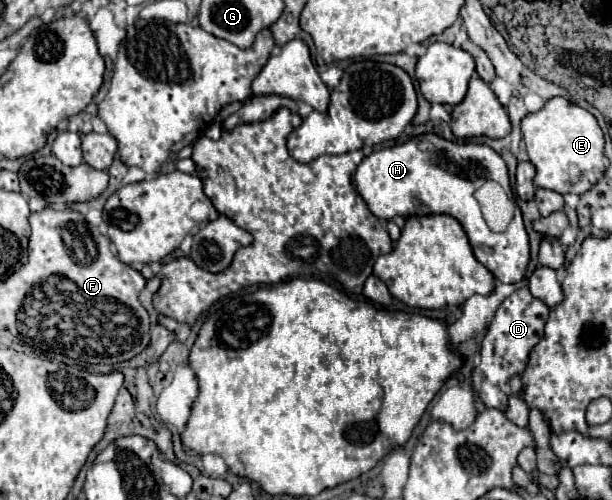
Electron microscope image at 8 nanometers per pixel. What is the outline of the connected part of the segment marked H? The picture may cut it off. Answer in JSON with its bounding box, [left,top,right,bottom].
[353,133,529,283]

